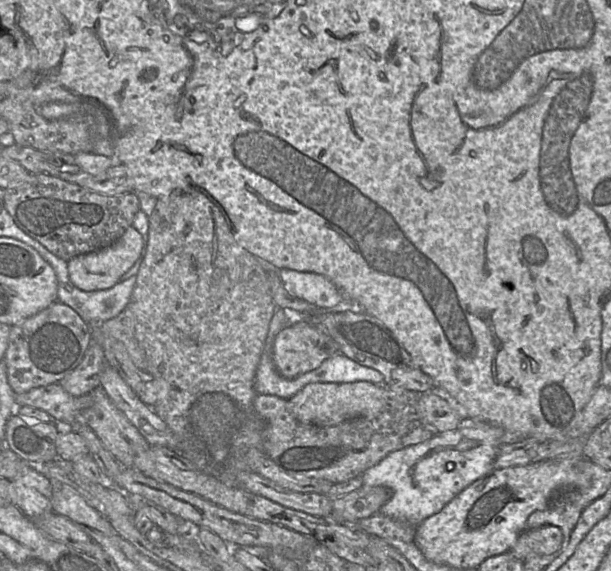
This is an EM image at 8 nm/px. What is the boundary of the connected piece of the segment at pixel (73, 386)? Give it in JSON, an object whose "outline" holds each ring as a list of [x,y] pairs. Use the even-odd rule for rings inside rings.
{"outline":[[[92,339],[81,363],[59,383],[72,396],[90,394],[101,385],[101,376],[106,367],[104,350]]]}

